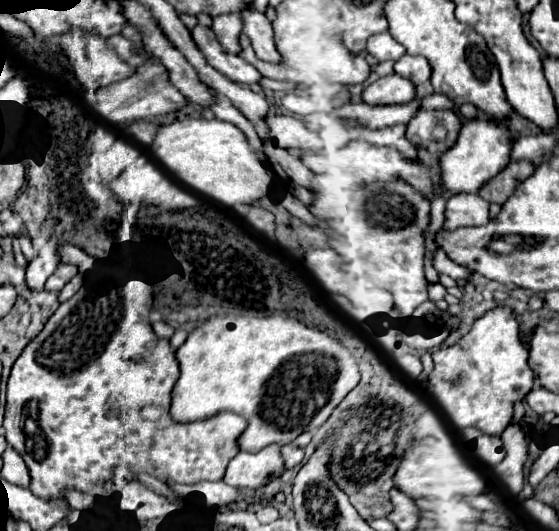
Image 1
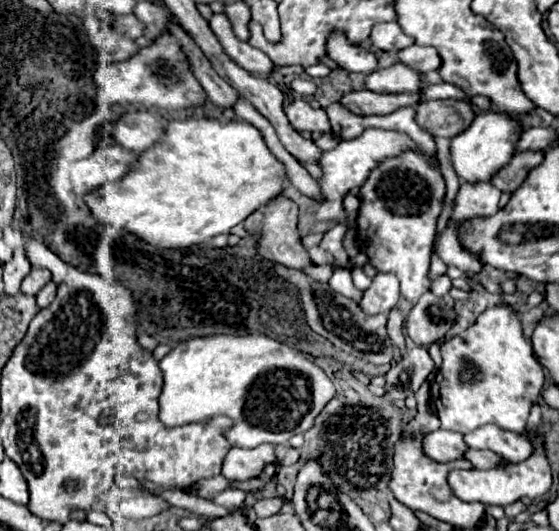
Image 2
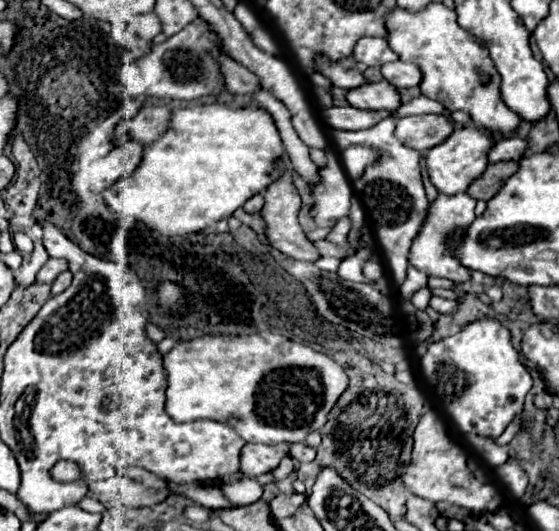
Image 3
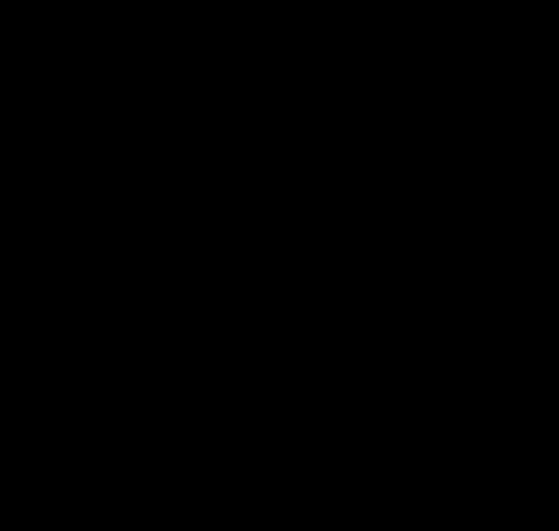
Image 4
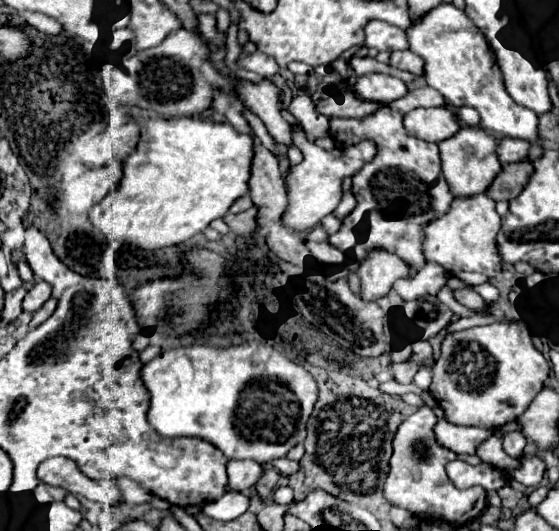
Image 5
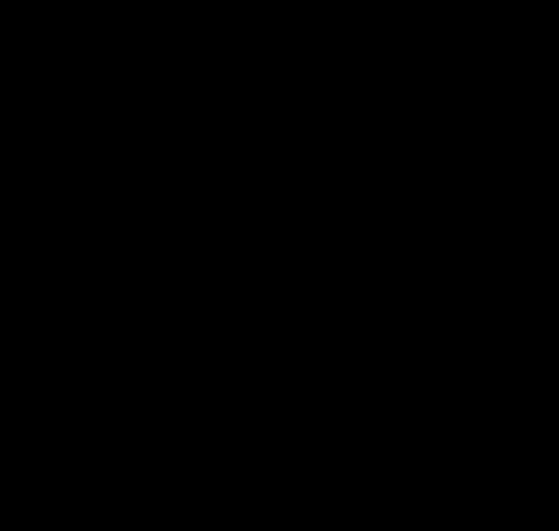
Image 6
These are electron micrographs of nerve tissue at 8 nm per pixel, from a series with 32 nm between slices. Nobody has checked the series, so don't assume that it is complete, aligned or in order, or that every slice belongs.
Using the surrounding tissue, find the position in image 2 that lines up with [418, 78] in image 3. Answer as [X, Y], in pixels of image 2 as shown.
[433, 63]

